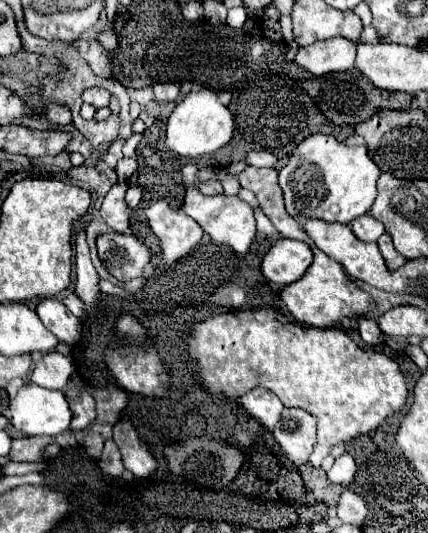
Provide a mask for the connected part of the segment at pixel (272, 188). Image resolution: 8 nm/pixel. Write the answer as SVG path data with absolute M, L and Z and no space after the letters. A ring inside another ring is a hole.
M247 166L241 174L239 174L239 182L243 188L249 188L255 192L259 206L263 208L265 216L273 222L273 226L287 238L295 238L295 240L303 240L307 244L311 244L313 240L305 234L305 230L295 222L295 218L291 218L285 212L283 206L283 192L277 184L277 170L275 168L255 168L255 166Z

